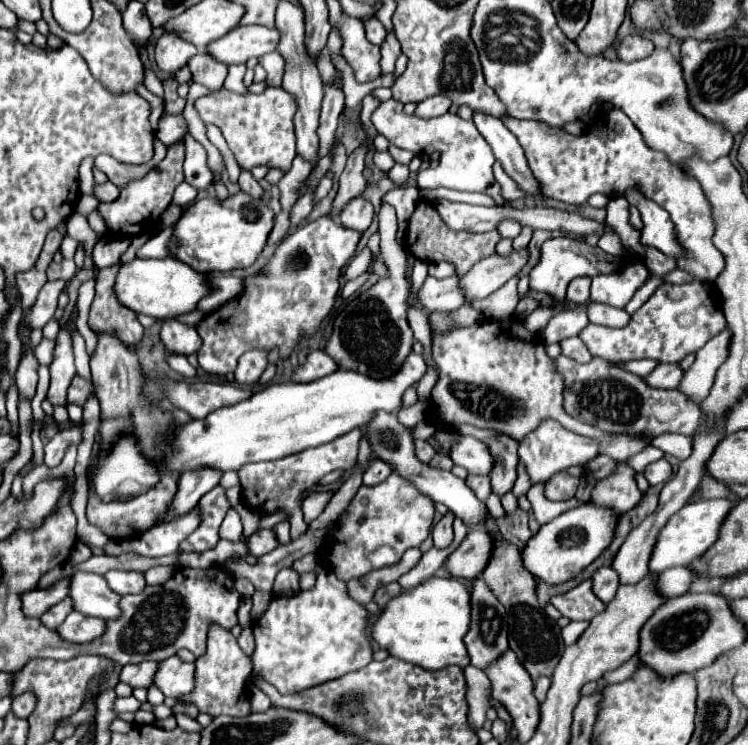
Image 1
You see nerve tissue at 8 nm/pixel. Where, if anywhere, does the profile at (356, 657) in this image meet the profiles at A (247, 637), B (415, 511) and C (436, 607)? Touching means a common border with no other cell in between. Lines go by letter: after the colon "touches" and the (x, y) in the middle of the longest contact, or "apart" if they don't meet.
A: touches (254, 640)
B: touches (336, 574)
C: touches (371, 636)

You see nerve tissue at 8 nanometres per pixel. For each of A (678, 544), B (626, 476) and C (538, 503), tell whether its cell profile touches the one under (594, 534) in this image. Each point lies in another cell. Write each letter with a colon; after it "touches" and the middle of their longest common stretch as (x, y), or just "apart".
A: apart
B: touches (606, 506)
C: touches (562, 512)

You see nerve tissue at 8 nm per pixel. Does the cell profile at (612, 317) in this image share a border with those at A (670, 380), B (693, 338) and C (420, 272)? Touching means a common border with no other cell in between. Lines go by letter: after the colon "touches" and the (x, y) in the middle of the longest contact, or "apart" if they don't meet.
A: apart
B: touches (611, 326)
C: apart

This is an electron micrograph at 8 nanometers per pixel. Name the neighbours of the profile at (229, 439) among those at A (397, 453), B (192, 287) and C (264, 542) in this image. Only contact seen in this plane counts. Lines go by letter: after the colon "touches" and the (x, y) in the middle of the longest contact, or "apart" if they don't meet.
A: touches (375, 415)
B: apart
C: apart

